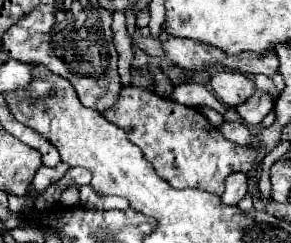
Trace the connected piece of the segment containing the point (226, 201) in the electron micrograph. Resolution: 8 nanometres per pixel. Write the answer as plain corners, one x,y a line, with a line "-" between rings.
230,174
226,178
226,190
224,194
220,196
220,202
222,206
236,206
244,196
246,196
246,174

